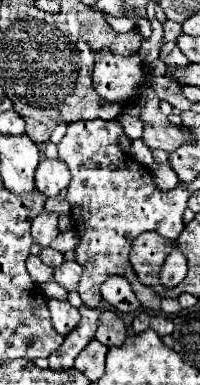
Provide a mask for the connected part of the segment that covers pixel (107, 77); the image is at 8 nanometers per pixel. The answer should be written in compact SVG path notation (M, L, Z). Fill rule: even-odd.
M107 48L96 54L91 80L101 98L119 104L139 96L141 88L151 86L145 64L137 54L115 56Z

